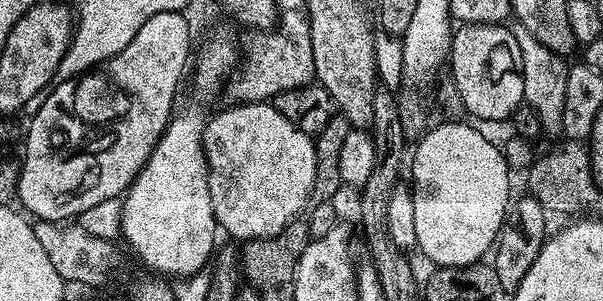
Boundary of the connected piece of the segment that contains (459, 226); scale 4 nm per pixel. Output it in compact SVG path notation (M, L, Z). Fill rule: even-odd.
M440 123L432 128L429 126L419 136L420 144L417 145L416 156L412 159L410 190L414 201L416 247L430 262L436 263L432 265L437 268L469 267L471 263L481 262L487 251L484 239L495 244L505 215L510 210L508 190L512 183L508 180L510 168L503 150L490 144L479 126L468 123Z

